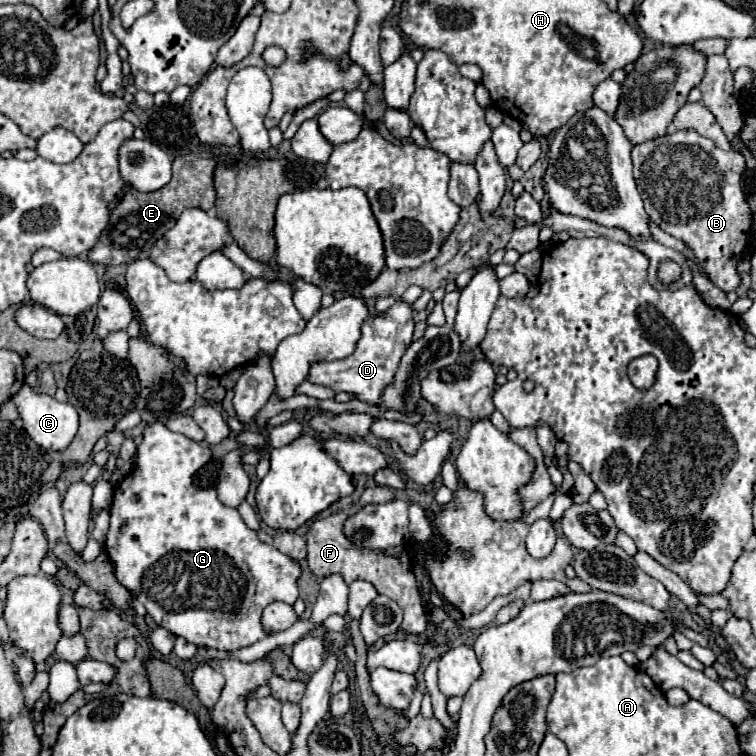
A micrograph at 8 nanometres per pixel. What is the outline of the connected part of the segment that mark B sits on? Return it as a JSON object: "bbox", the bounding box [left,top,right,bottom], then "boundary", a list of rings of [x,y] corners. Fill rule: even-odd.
{"bbox":[632,130,752,292],"boundary":[[[676,130],[674,134],[658,136],[656,140],[648,140],[644,144],[632,146],[632,164],[634,164],[634,180],[636,188],[644,200],[644,210],[664,232],[680,238],[700,260],[702,270],[708,278],[724,292],[734,290],[740,284],[740,276],[736,272],[736,264],[742,258],[742,250],[751,240],[752,212],[742,192],[742,172],[746,168],[746,160],[736,150],[720,150],[712,140],[700,136],[690,130]]]}

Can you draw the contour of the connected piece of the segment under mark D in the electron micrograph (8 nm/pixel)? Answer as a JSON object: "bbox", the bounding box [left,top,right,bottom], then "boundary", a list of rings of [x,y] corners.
{"bbox":[308,302,414,404],"boundary":[[[396,302],[390,310],[378,316],[370,316],[362,326],[362,338],[358,340],[356,350],[352,356],[344,360],[332,362],[316,362],[310,364],[308,380],[312,384],[320,384],[332,388],[334,392],[348,392],[354,394],[356,400],[378,404],[382,390],[392,382],[398,362],[404,354],[404,348],[410,346],[414,334],[414,320],[412,320],[412,306],[404,302]]]}

